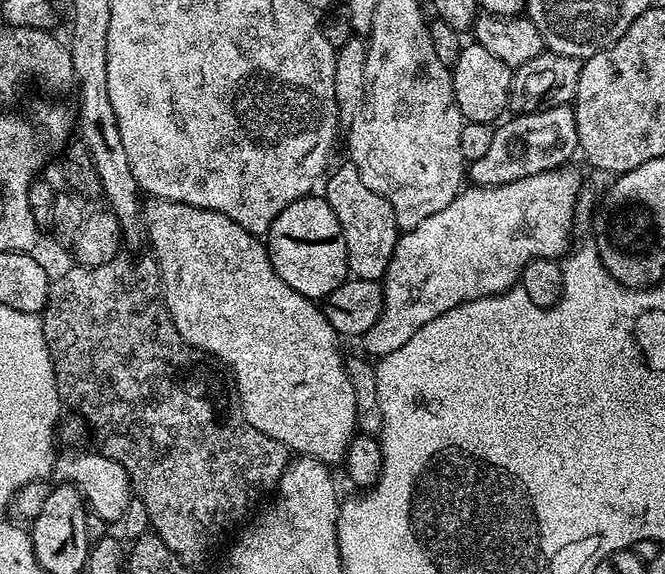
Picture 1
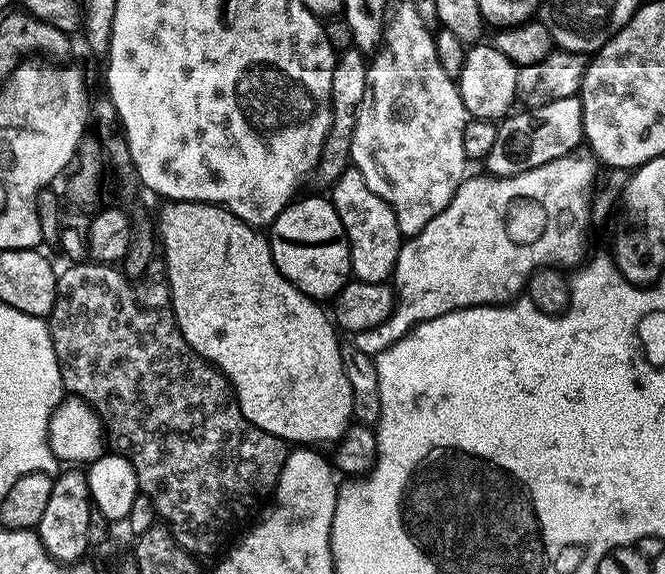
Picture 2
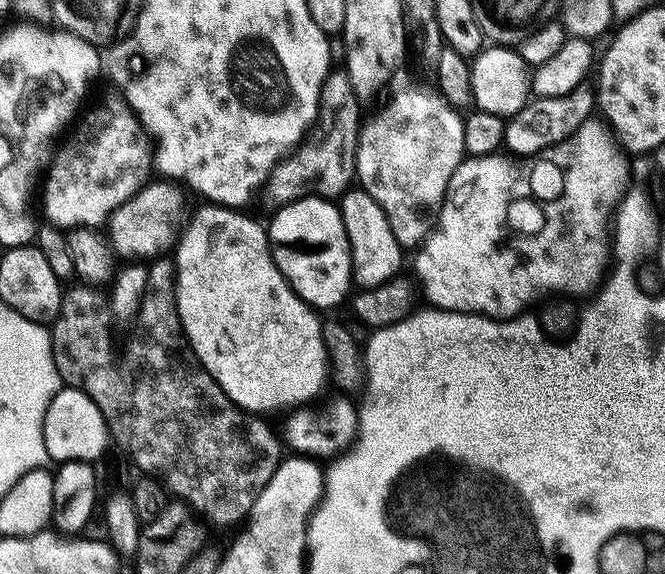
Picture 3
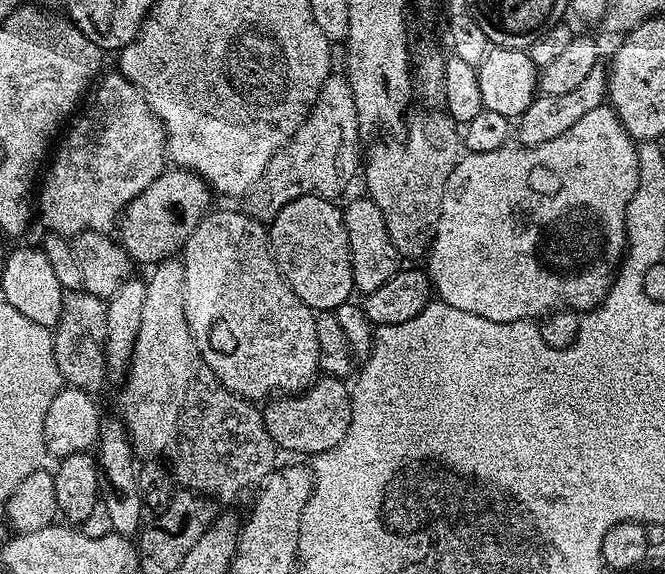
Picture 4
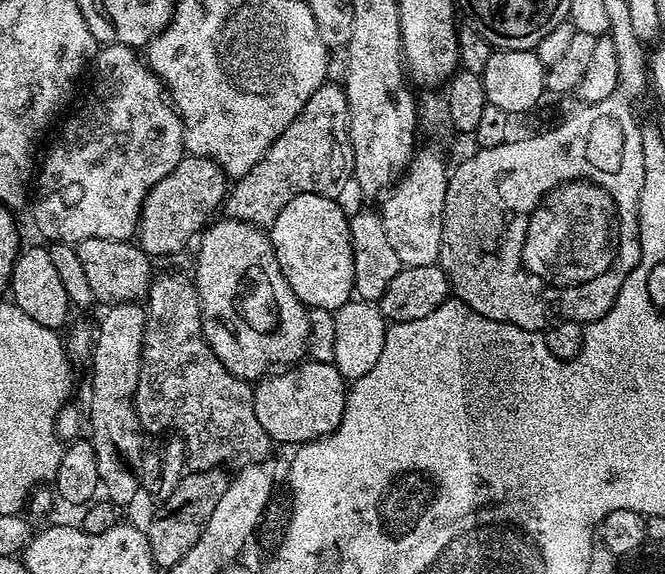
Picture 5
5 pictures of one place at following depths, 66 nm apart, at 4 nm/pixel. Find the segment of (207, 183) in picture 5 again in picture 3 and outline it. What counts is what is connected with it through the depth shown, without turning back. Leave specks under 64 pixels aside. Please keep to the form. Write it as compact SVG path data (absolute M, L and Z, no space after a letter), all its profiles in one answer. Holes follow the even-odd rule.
M159 183L145 184L126 203L118 206L118 210L112 212L106 225L106 236L117 257L125 256L125 261L132 262L137 258L148 258L144 256L160 256L175 245L186 216L184 200L180 197L181 189L175 183Z

